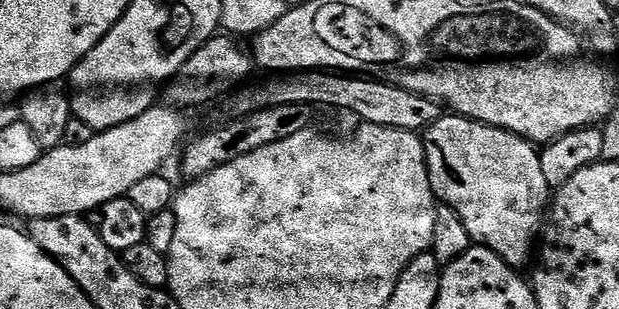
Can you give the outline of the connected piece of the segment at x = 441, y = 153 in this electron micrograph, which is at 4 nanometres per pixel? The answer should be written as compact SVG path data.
M455 113L441 114L423 132L422 138L424 163L428 166L428 176L437 200L455 209L458 217L462 217L473 244L489 247L514 269L523 268L528 250L532 247L532 238L535 235L537 238L550 203L550 188L542 173L540 151L514 133L479 123L477 119L465 119Z

